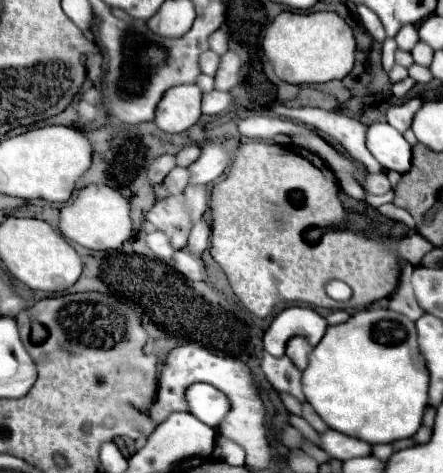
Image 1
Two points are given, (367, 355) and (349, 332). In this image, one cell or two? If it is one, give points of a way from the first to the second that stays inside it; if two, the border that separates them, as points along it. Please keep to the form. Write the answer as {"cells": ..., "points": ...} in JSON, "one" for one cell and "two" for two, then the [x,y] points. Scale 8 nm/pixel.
{"cells":"one","points":[[356,348]]}

